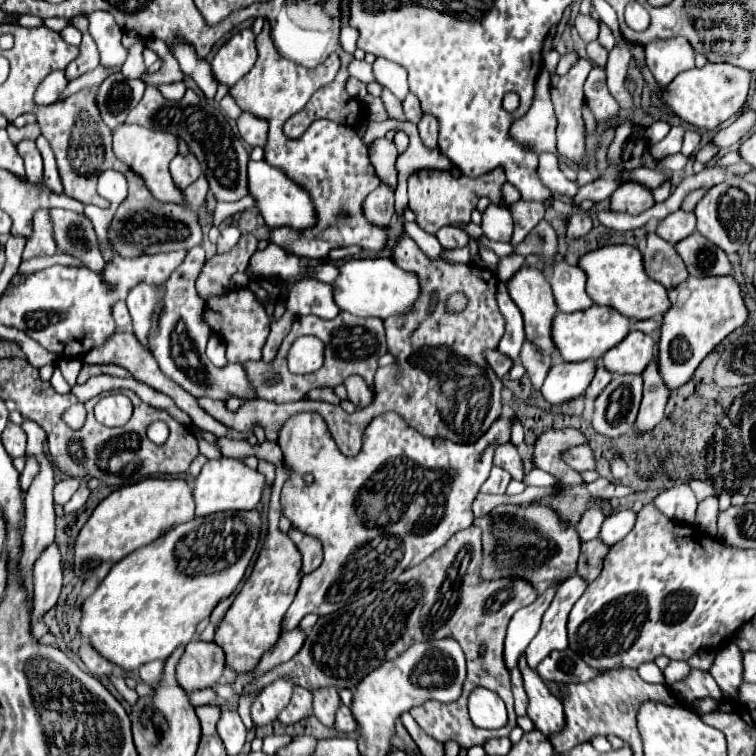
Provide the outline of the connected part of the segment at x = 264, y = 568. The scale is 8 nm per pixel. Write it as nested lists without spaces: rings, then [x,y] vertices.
[[[282,462],[276,468],[276,480],[272,484],[272,500],[270,500],[270,514],[268,514],[268,538],[264,542],[264,550],[260,552],[260,558],[256,560],[256,566],[242,586],[242,590],[236,594],[234,604],[226,612],[222,624],[216,630],[214,642],[224,648],[226,652],[226,666],[232,668],[236,674],[244,674],[254,670],[258,664],[258,658],[274,646],[280,638],[280,624],[290,608],[296,590],[300,586],[300,552],[292,544],[292,540],[278,530],[280,520],[280,490],[290,478],[290,470],[286,470],[286,462]]]

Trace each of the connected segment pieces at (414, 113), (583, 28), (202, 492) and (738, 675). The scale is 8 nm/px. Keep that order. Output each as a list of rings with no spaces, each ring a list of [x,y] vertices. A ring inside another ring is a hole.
[[[408,94],[406,100],[402,102],[402,108],[404,108],[404,116],[408,122],[412,124],[418,124],[422,120],[422,110],[420,110],[420,104],[418,104],[418,98],[414,94]]]
[[[578,16],[574,20],[574,26],[576,26],[576,30],[584,42],[590,42],[598,36],[598,22],[592,16]]]
[[[236,458],[208,460],[194,482],[196,516],[206,516],[222,510],[252,510],[260,502],[264,486],[266,486],[264,474],[246,466],[246,462],[242,460]]]
[[[734,642],[722,646],[708,672],[722,690],[730,690],[730,700],[736,700],[742,684],[742,650]]]

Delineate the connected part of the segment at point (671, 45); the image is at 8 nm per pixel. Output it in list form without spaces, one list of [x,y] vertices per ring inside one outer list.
[[[686,38],[646,44],[646,64],[658,84],[670,84],[680,72],[694,68],[694,50]]]

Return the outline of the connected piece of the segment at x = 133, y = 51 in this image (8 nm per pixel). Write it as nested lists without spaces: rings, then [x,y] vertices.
[[[139,40],[134,46],[130,46],[130,56],[122,66],[122,74],[126,78],[140,78],[146,72],[146,66],[142,62],[142,49],[144,48],[145,42],[143,40]]]

